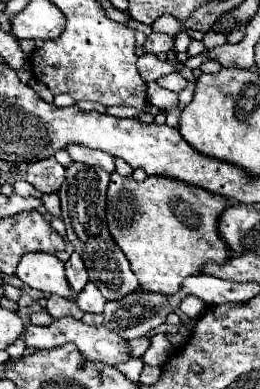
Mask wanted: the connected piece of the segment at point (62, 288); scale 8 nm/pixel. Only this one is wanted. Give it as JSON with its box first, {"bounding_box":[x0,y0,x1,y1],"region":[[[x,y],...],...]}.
{"bounding_box":[16,253,74,297],"region":[[[26,253],[18,263],[16,277],[42,293],[54,293],[60,297],[70,297],[74,291],[66,281],[64,263],[56,255],[48,253]]]}

